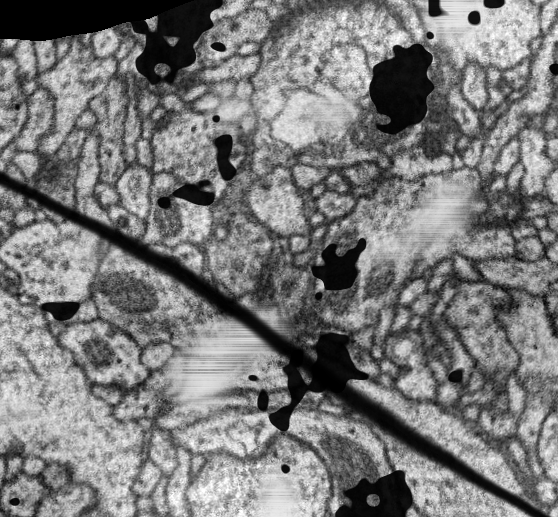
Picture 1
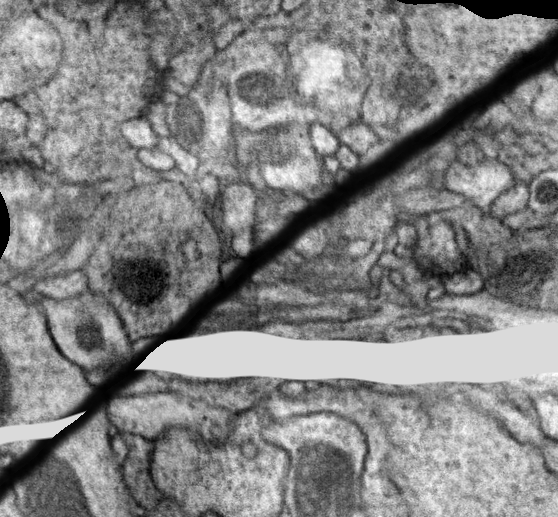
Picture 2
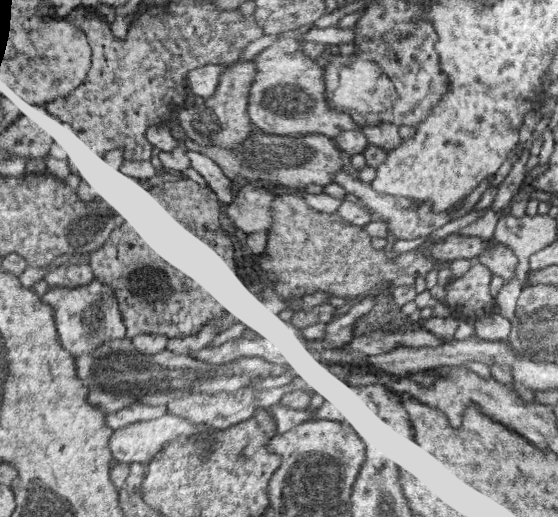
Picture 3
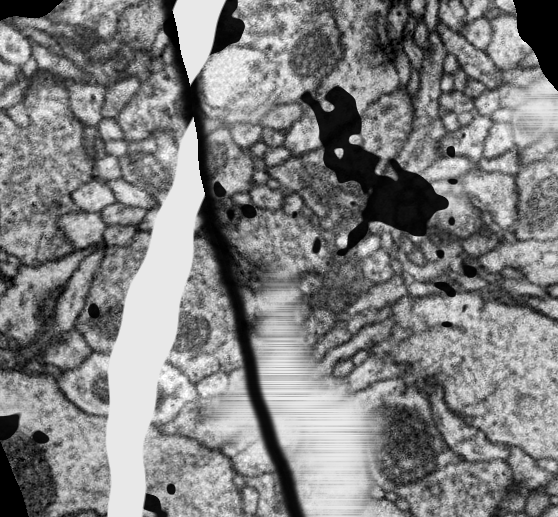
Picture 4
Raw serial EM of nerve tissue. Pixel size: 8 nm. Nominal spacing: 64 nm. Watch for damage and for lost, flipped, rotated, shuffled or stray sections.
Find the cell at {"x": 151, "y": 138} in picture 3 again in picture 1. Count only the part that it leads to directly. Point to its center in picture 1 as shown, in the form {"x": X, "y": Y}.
{"x": 106, "y": 195}

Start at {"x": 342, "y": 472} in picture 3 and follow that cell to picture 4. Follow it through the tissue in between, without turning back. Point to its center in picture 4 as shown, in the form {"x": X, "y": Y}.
{"x": 450, "y": 497}

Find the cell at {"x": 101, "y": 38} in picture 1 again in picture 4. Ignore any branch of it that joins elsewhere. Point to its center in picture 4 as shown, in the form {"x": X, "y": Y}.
{"x": 9, "y": 45}

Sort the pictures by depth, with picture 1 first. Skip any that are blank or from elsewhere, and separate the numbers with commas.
1, 4, 2, 3

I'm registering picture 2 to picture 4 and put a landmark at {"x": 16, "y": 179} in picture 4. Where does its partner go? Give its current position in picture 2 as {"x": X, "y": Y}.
{"x": 72, "y": 92}

